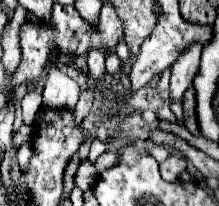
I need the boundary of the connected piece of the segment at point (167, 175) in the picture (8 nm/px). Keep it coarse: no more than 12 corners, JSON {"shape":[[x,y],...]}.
{"shape":[[171,152],[159,164],[163,180],[175,182],[185,170],[185,158]]}

